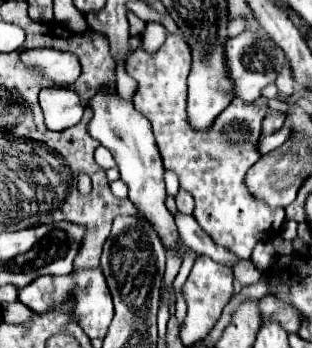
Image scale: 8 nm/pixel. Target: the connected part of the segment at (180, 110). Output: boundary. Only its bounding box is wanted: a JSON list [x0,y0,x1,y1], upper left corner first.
[128,32,286,260]

